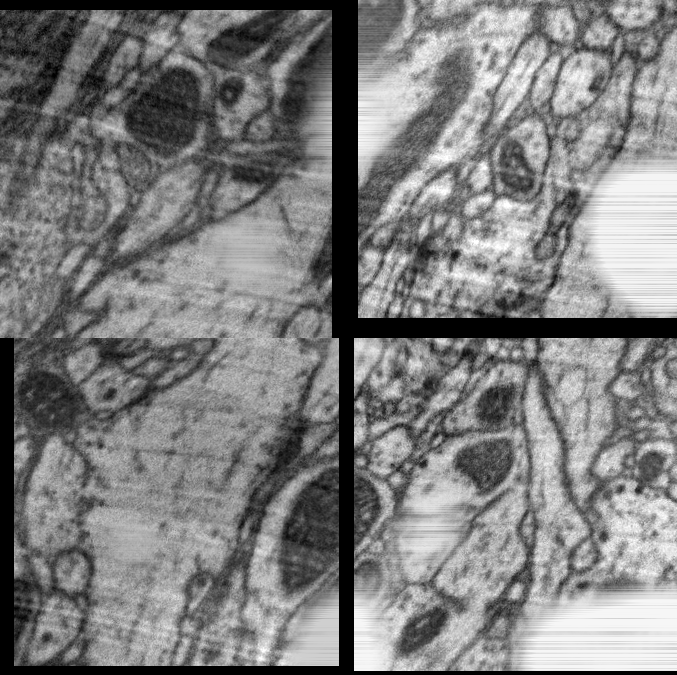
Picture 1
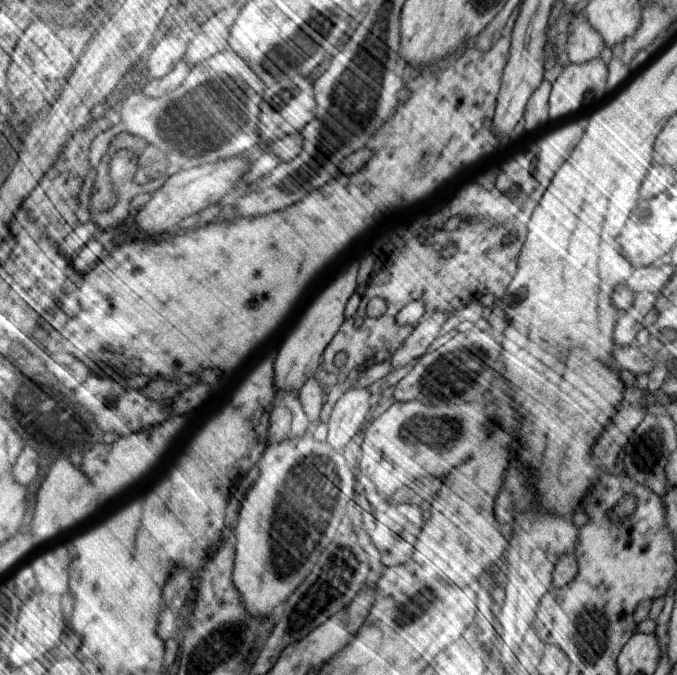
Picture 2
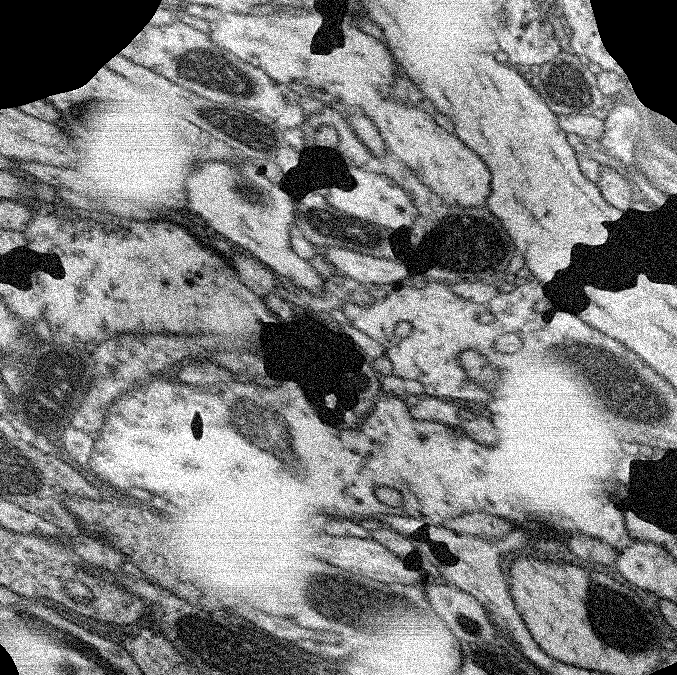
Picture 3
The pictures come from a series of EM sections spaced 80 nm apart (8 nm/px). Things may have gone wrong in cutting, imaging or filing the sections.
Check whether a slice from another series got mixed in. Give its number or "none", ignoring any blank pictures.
none

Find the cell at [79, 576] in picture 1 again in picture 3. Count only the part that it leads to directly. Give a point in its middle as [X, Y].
[7, 214]

